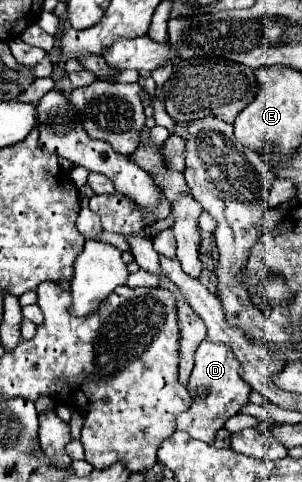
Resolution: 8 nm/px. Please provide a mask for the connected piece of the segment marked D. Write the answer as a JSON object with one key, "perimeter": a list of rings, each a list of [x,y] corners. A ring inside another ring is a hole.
{"perimeter":[[[209,340],[201,342],[201,346],[195,352],[195,368],[189,376],[189,394],[193,398],[193,404],[187,412],[177,416],[177,430],[187,432],[191,438],[213,444],[217,430],[225,426],[225,422],[243,408],[243,404],[249,402],[251,386],[239,376],[239,362],[235,360],[233,352],[225,344],[213,344]],[[203,388],[207,394],[203,398],[197,398],[195,392]]]}

